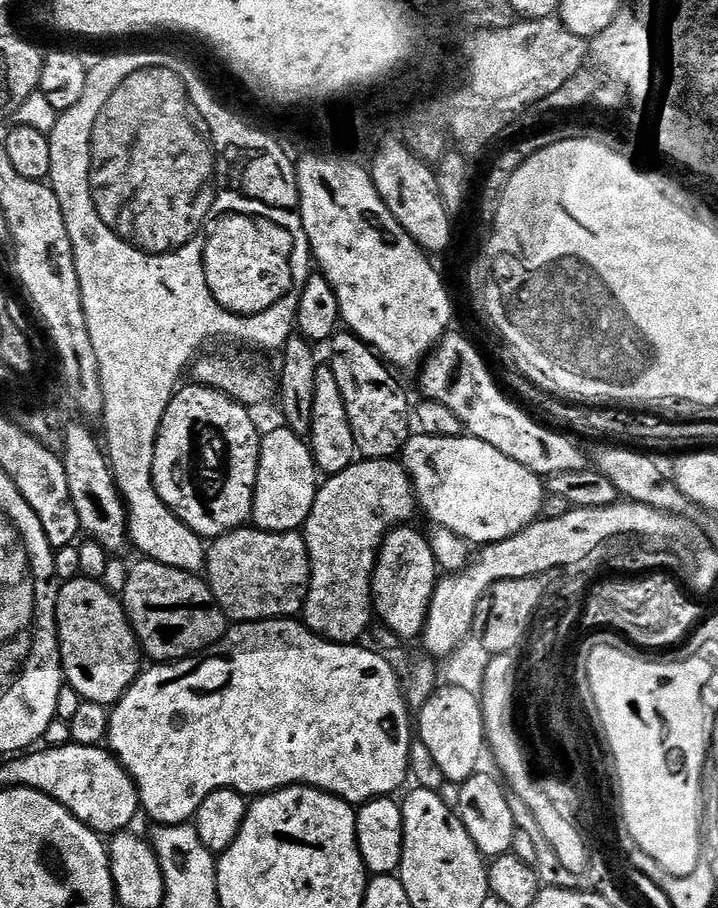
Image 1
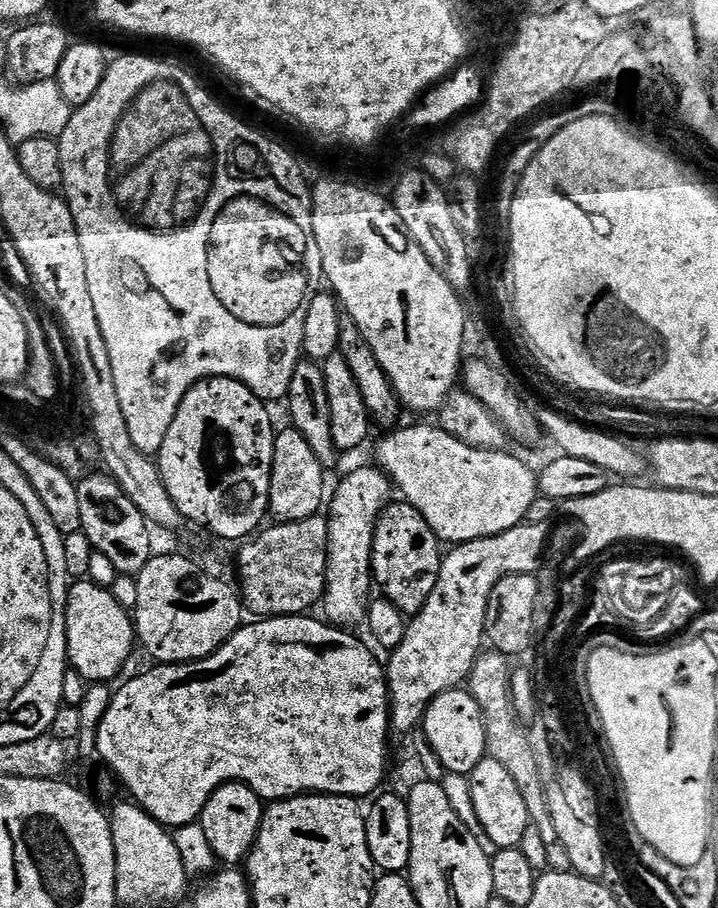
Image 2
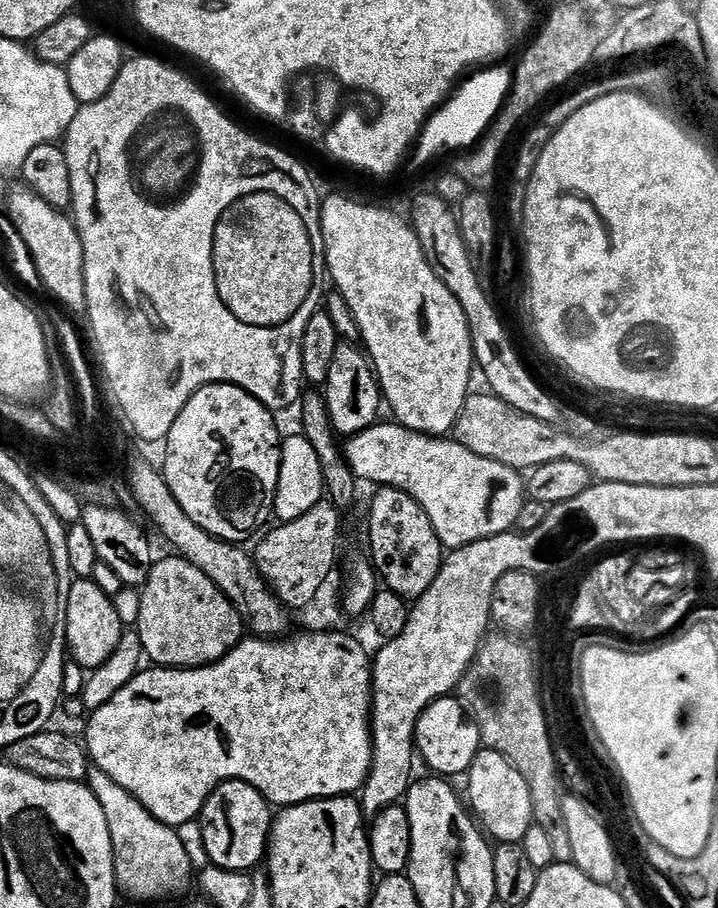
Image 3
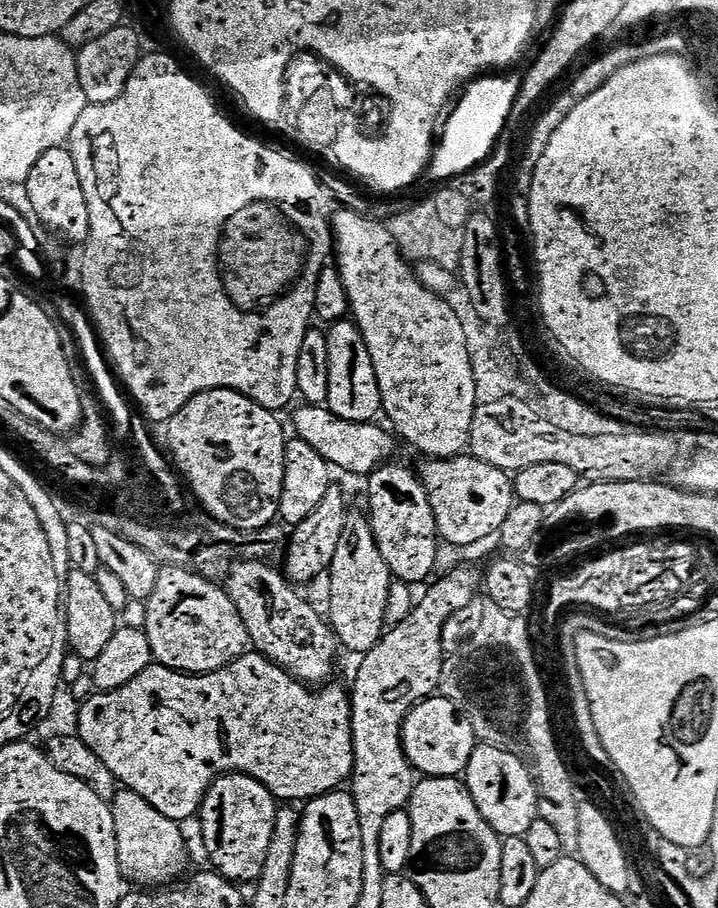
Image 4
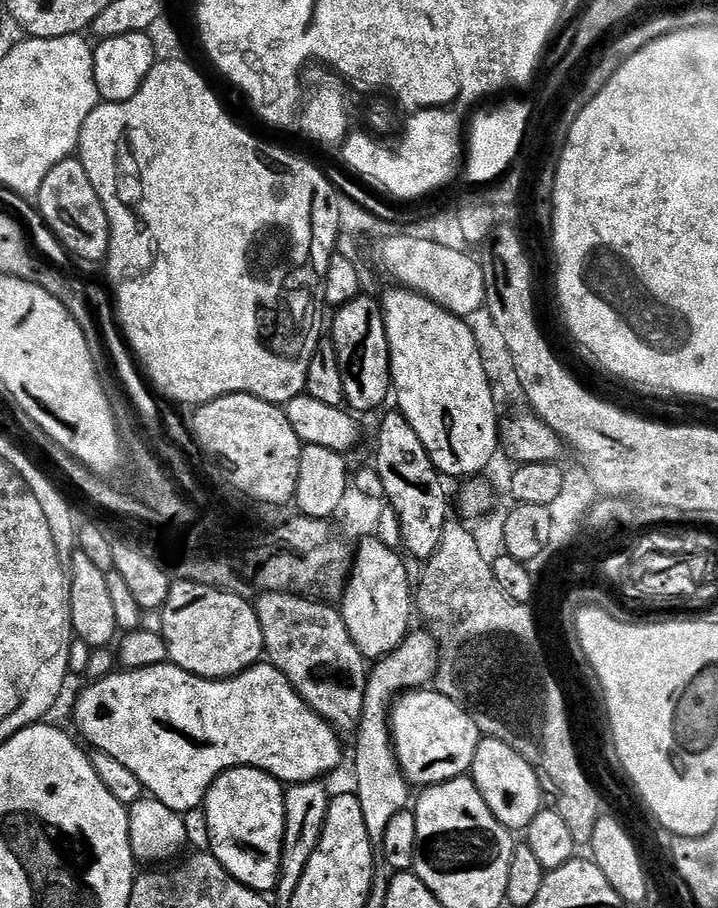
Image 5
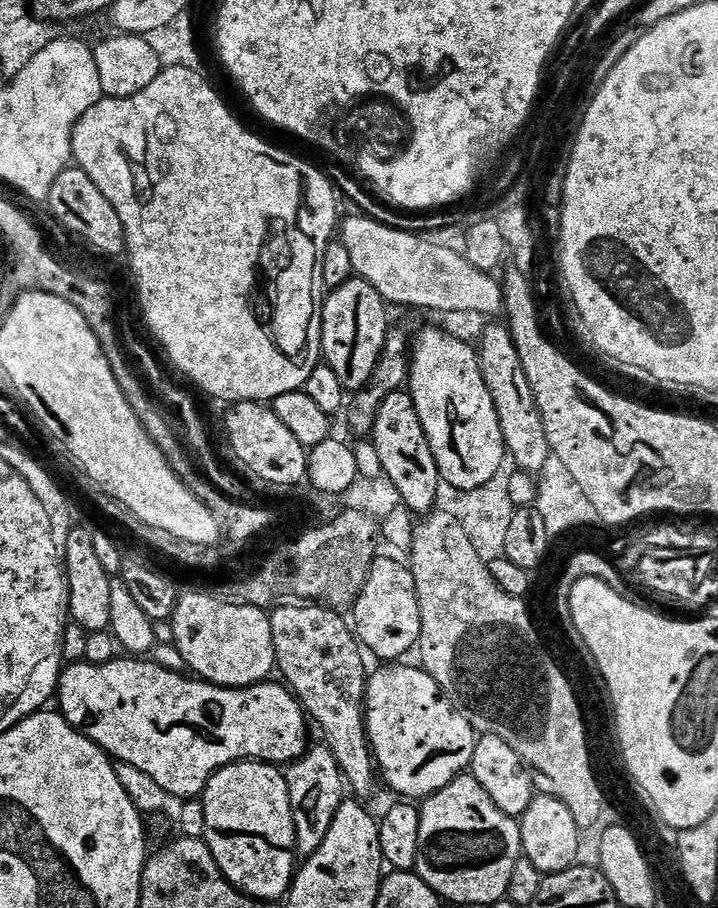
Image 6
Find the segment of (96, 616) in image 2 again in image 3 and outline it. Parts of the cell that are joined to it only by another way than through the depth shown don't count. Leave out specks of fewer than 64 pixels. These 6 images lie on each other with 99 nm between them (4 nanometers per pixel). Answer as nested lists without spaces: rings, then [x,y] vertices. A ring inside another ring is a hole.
[[[91,578],[73,579],[70,598],[62,604],[62,626],[68,635],[66,648],[71,659],[86,670],[102,666],[118,650],[119,640],[126,631],[126,625],[118,618],[113,597],[107,596]]]

